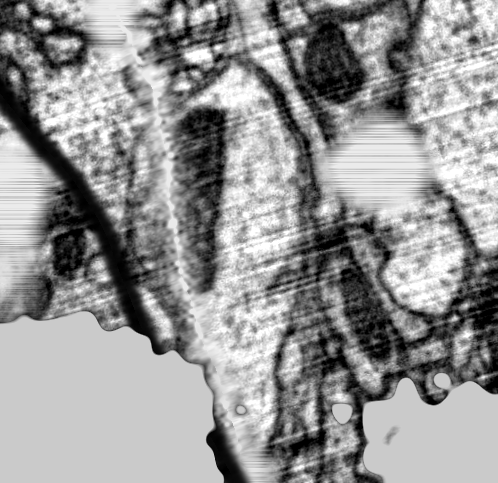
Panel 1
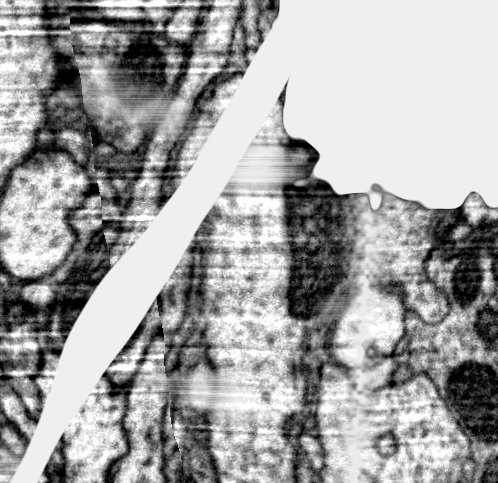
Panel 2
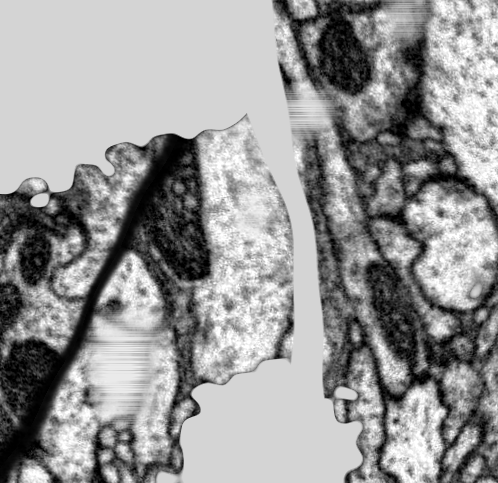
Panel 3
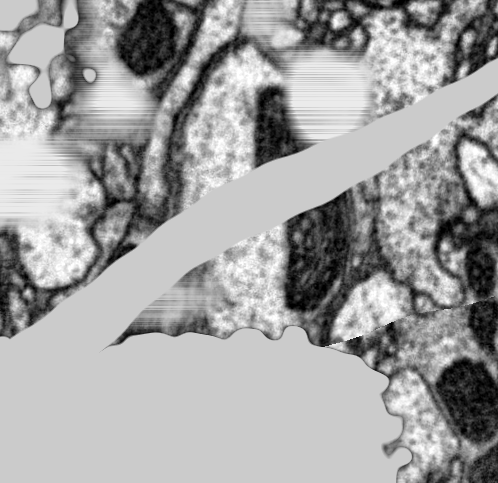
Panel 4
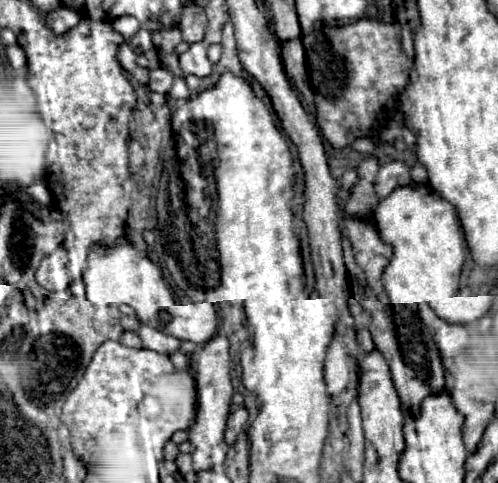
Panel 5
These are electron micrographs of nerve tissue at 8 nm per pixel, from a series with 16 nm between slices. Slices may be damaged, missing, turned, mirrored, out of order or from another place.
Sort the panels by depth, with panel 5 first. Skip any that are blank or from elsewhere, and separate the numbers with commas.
5, 2, 3, 4, 1

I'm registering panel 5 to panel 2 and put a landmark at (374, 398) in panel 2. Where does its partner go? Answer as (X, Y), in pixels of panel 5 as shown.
(160, 361)

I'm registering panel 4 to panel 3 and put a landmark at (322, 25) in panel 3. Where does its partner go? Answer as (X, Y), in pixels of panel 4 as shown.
(169, 10)

